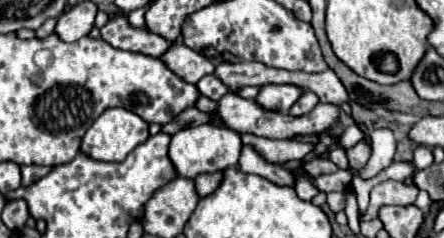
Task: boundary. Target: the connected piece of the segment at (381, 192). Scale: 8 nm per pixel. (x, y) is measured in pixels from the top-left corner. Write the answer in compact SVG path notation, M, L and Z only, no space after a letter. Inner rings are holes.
M382 181L378 183L370 193L370 205L360 215L360 221L372 221L378 219L378 211L384 205L410 205L416 201L418 189L414 185L406 185L402 181Z

